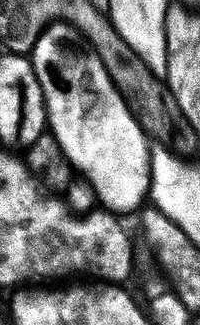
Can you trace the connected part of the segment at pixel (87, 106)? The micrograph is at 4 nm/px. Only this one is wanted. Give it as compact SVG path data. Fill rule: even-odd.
M60 23L43 33L29 54L41 91L45 93L48 113L54 118L55 127L51 133L59 133L54 140L57 145L65 143L62 156L77 163L74 172L83 175L91 184L96 199L106 212L116 215L135 213L151 192L152 142L120 95L113 93L109 103L102 107L97 105L96 97L88 89L93 85L91 73L102 74L103 65L82 44L75 45L75 41L76 30Z

